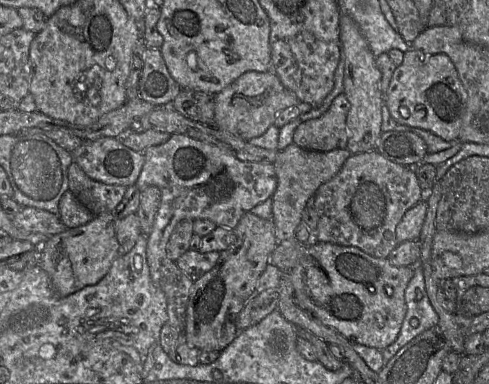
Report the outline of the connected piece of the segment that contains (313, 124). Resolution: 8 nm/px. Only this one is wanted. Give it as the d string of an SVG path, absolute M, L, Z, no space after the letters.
M344 93L338 94L324 114L296 128L293 143L307 150L322 152L346 148L346 117L349 107Z

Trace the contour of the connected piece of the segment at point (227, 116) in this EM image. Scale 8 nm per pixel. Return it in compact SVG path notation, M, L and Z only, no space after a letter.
M272 71L245 72L215 95L214 125L248 142L264 134L282 110L299 102L298 97L286 89Z

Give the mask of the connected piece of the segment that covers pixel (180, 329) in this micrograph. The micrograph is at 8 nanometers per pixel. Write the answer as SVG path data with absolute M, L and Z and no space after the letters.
M173 134L163 144L147 148L145 162L136 181L139 191L156 186L161 192L161 201L151 233L147 236L146 258L153 283L160 288L167 300L167 325L182 336L185 328L186 308L194 280L182 272L167 256L167 244L176 225L184 220L209 220L219 227L234 229L242 216L256 205L271 199L277 187L273 164L239 160L229 150L199 141L183 134Z

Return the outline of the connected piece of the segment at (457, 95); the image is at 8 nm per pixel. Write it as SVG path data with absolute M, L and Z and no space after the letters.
M410 48L391 77L385 104L393 119L402 125L432 132L446 141L458 141L467 103L467 92L446 54L424 56Z

